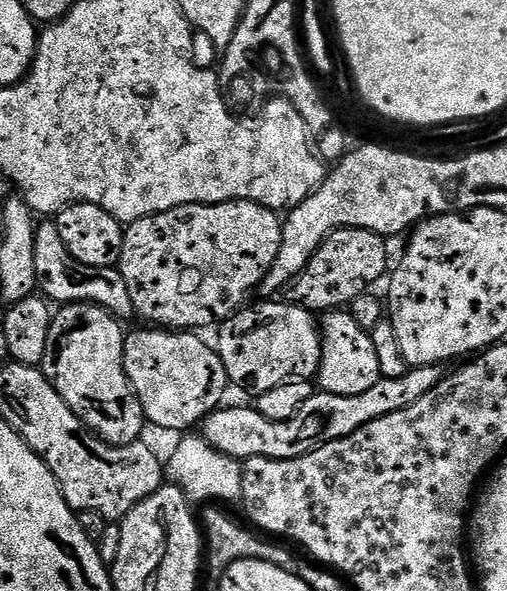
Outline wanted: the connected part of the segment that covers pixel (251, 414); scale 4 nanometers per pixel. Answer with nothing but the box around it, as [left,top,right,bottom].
[203,365,442,463]

